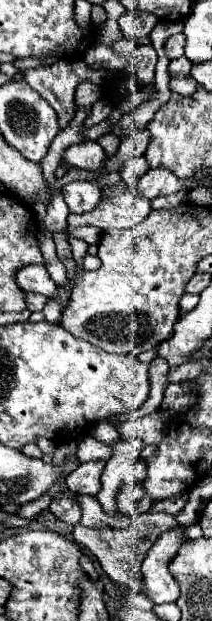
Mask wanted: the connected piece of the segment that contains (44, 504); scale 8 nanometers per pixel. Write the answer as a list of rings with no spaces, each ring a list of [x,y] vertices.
[[[48,495],[42,496],[33,502],[21,506],[17,511],[17,515],[22,518],[31,519],[42,510],[47,509],[50,506],[52,500],[53,498]]]

